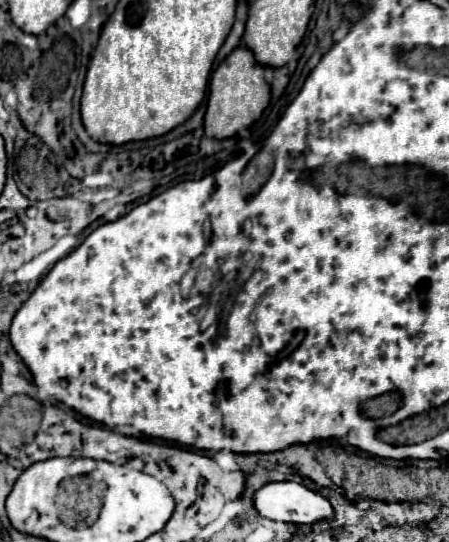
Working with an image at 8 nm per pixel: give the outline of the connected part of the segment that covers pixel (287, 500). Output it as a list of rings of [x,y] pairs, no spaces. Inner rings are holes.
[[[295,481],[267,483],[255,493],[255,507],[267,519],[295,525],[335,519],[335,509],[323,495]]]

